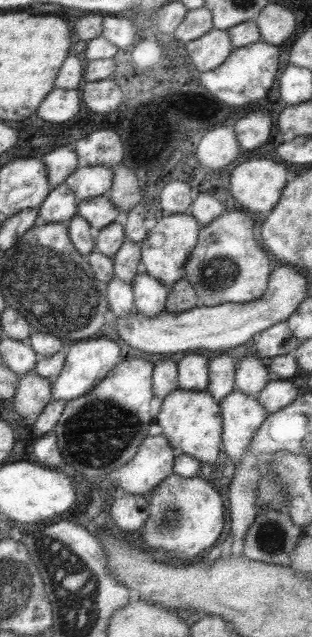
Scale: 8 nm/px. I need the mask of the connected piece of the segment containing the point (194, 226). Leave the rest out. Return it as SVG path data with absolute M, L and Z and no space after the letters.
M173 213L163 215L149 231L149 235L162 233L165 237L164 244L161 247L153 247L150 242L148 242L148 238L141 242L141 261L144 263L146 271L170 289L173 283L185 277L185 263L190 255L192 255L193 249L198 243L201 228L201 223L198 223L196 218L191 214Z

